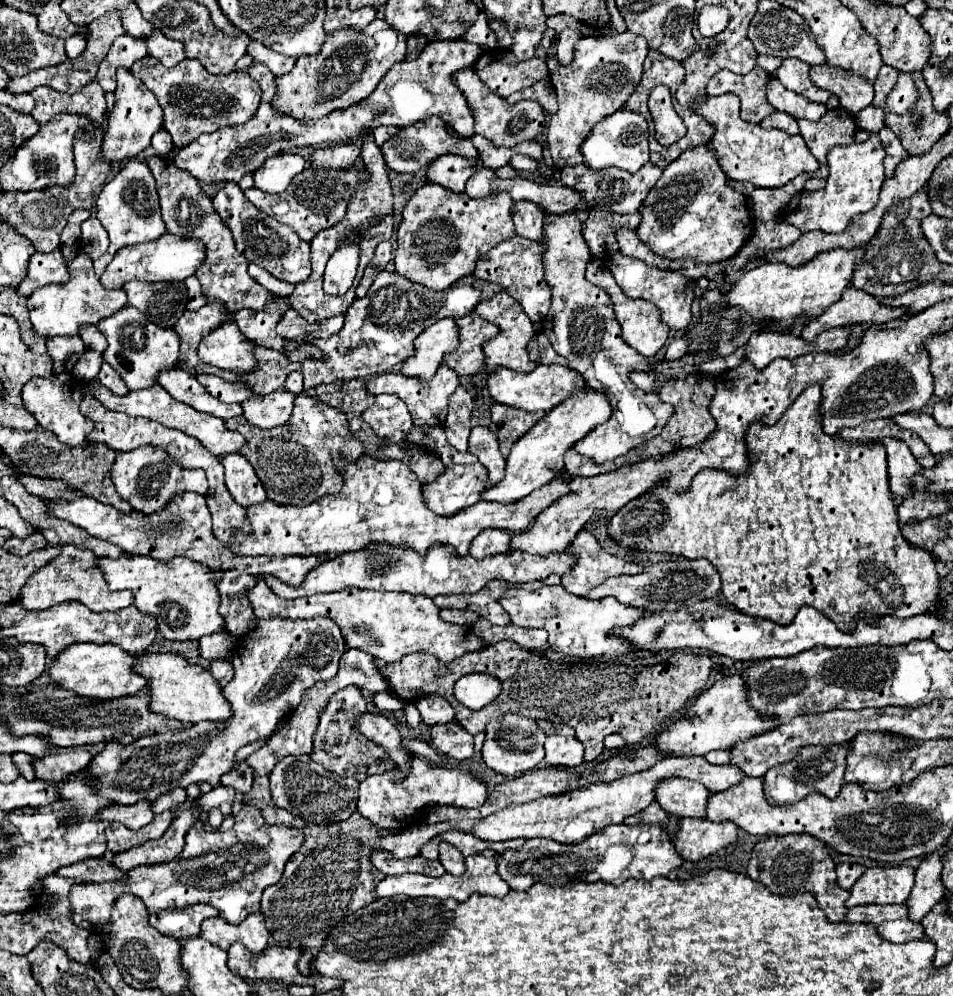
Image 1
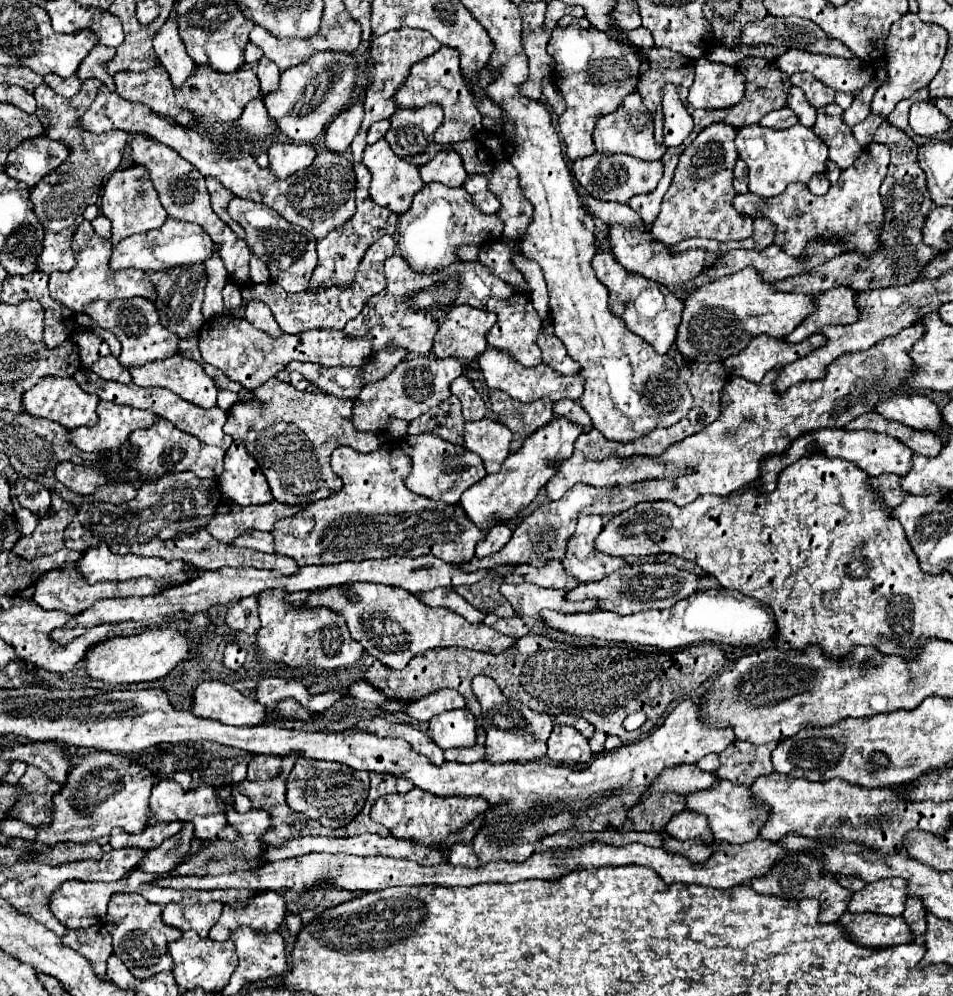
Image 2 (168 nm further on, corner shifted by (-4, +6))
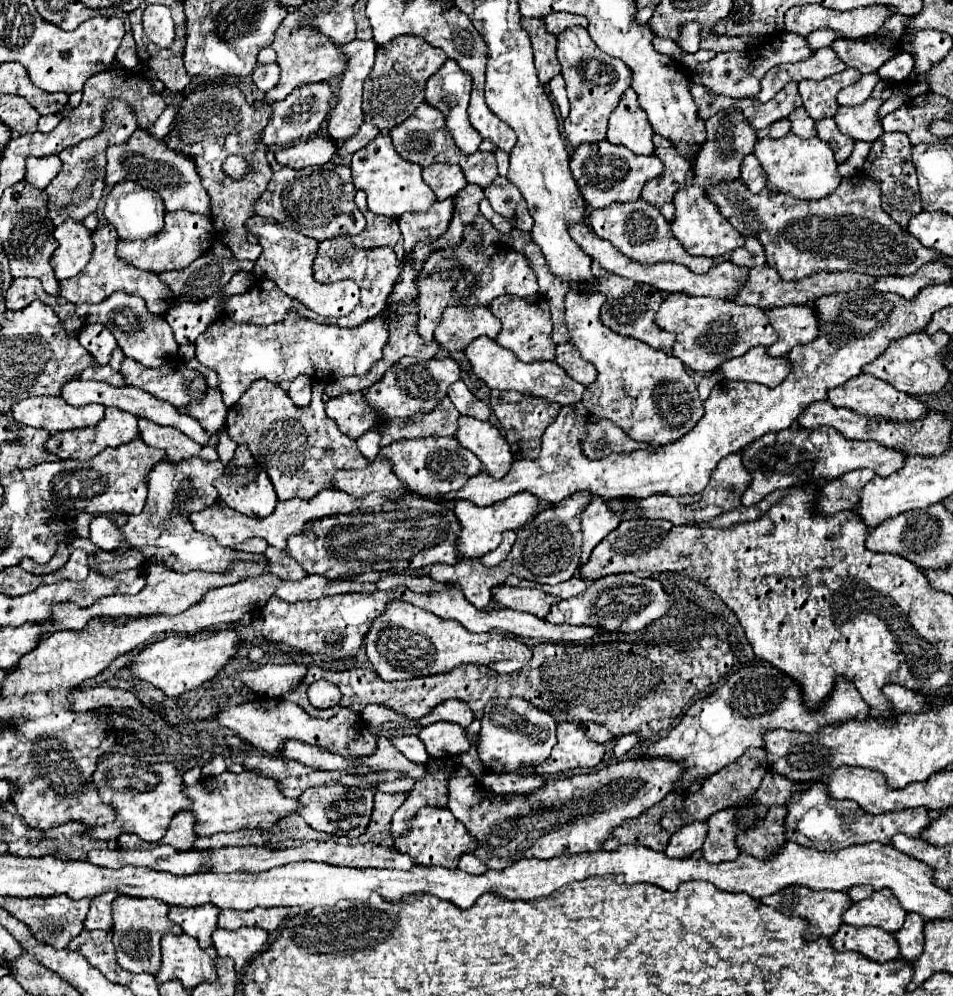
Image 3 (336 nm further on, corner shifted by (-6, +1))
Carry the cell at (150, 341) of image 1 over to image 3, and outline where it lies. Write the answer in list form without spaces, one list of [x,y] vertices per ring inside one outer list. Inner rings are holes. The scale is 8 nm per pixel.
[[[113,292],[107,300],[99,304],[79,304],[77,316],[83,320],[83,324],[99,322],[103,326],[109,326],[113,330],[117,344],[125,352],[125,356],[141,362],[147,368],[159,368],[165,362],[171,362],[173,358],[177,358],[177,342],[175,342],[171,326],[165,322],[163,316],[149,314],[143,298],[139,296]]]

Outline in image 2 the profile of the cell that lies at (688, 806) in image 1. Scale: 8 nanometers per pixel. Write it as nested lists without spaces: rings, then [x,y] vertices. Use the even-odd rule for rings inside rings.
[[[721,781],[717,787],[689,793],[687,795],[687,809],[695,813],[703,813],[709,819],[709,825],[713,829],[713,837],[721,843],[743,843],[759,837],[761,827],[769,819],[769,807],[755,797],[751,797],[751,789],[743,785],[733,785],[731,781]]]

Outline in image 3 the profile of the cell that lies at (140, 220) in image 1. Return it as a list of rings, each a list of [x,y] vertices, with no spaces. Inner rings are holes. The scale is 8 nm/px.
[[[119,182],[107,194],[105,218],[117,230],[121,240],[139,240],[139,238],[145,240],[161,232],[163,218],[165,218],[165,206],[161,202],[161,196],[155,190],[143,188],[137,182]]]

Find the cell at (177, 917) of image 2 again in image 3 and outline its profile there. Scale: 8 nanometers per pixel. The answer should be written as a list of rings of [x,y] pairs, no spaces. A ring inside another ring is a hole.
[[[183,906],[169,908],[169,920],[179,924],[187,936],[199,940],[201,948],[211,946],[213,928],[217,928],[217,906],[197,906],[197,910],[189,910]]]

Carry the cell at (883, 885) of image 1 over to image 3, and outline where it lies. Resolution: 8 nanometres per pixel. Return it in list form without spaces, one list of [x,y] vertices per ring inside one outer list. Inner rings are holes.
[[[877,890],[869,898],[853,904],[843,914],[843,922],[853,926],[881,926],[889,932],[897,932],[903,926],[905,914],[889,890]]]

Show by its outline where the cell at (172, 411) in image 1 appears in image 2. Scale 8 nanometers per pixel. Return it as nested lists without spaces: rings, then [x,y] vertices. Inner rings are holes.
[[[79,369],[73,379],[77,381],[77,385],[85,391],[85,393],[95,393],[99,395],[103,401],[111,401],[111,403],[119,403],[119,405],[129,405],[129,407],[137,407],[137,409],[147,409],[167,421],[171,421],[175,427],[183,429],[185,433],[197,437],[199,441],[207,443],[207,445],[217,445],[221,449],[227,449],[233,439],[223,433],[223,425],[227,421],[227,411],[213,407],[213,409],[199,409],[197,405],[191,405],[189,401],[183,401],[179,395],[173,395],[171,391],[159,389],[159,387],[137,387],[135,383],[131,385],[123,385],[123,383],[115,383],[115,381],[105,381],[99,375],[95,375],[89,369]]]

